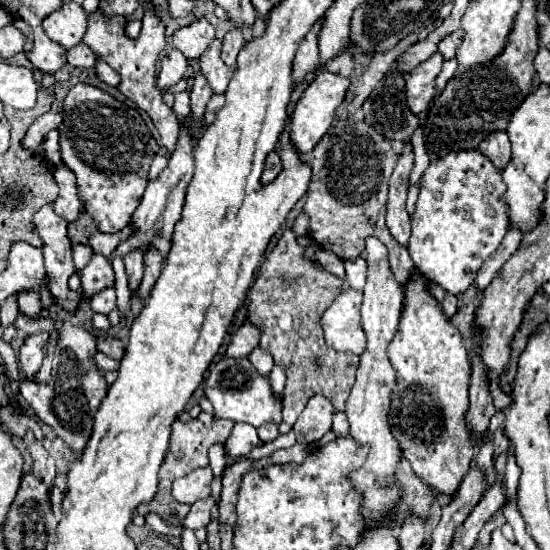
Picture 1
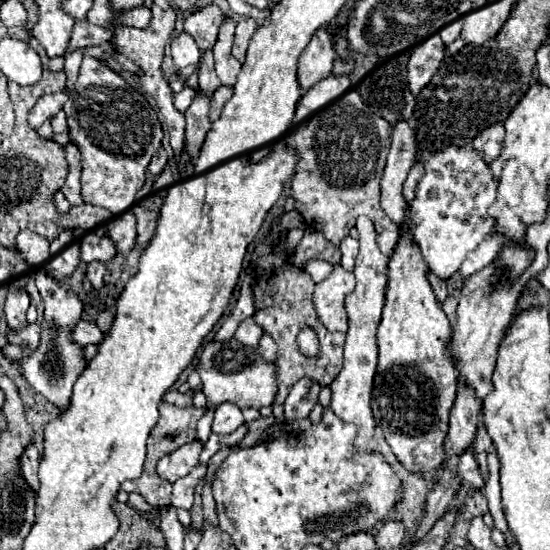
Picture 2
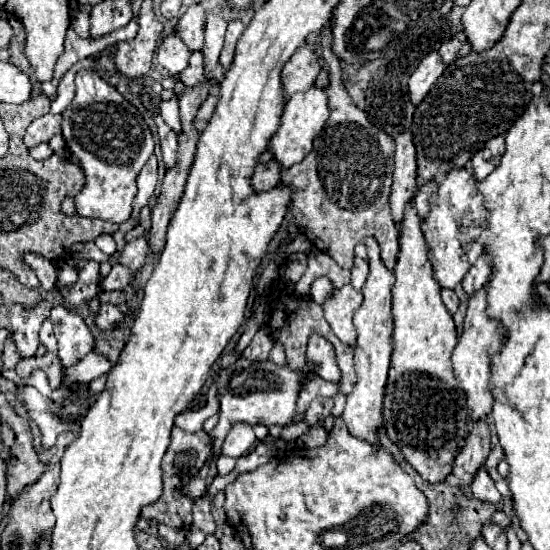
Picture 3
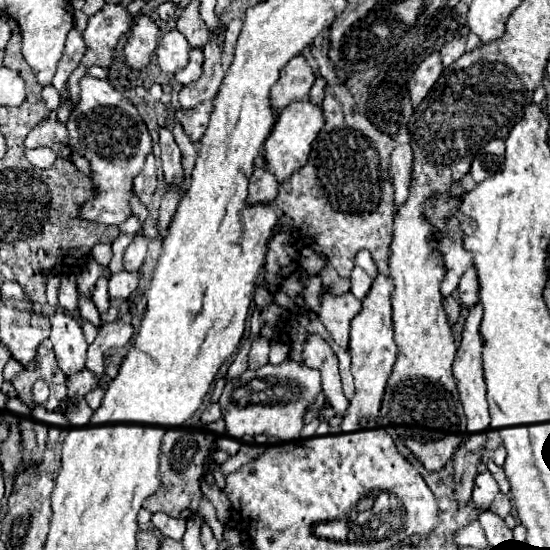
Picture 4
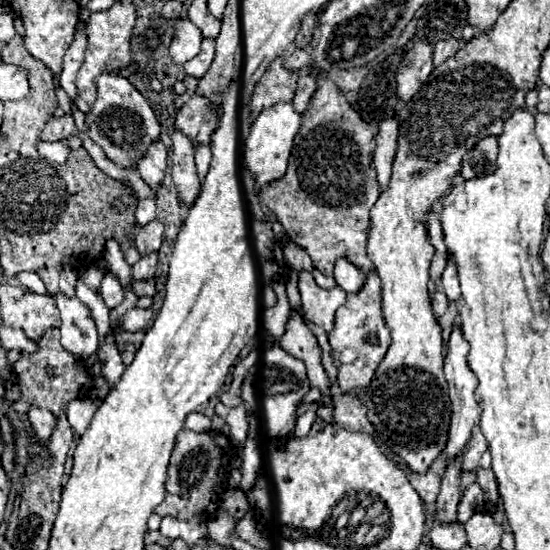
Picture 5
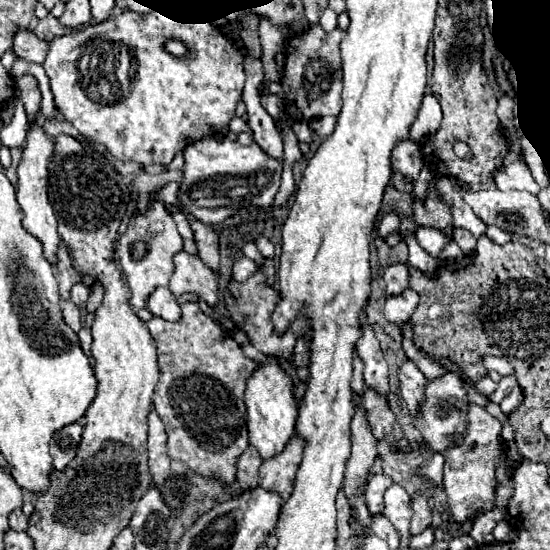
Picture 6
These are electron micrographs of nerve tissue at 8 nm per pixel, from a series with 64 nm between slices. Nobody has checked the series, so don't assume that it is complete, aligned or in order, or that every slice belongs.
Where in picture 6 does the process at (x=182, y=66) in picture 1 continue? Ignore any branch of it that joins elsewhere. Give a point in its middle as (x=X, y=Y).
(x=397, y=508)

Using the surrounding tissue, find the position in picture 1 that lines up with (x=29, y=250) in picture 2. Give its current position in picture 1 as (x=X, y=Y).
(x=26, y=265)

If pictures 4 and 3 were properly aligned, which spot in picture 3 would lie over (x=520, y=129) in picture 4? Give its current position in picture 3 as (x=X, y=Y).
(x=520, y=127)

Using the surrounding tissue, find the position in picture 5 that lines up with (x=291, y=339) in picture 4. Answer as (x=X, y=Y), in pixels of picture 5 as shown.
(x=274, y=330)

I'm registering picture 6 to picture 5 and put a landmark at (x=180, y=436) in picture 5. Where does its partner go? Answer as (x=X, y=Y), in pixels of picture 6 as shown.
(x=331, y=110)

